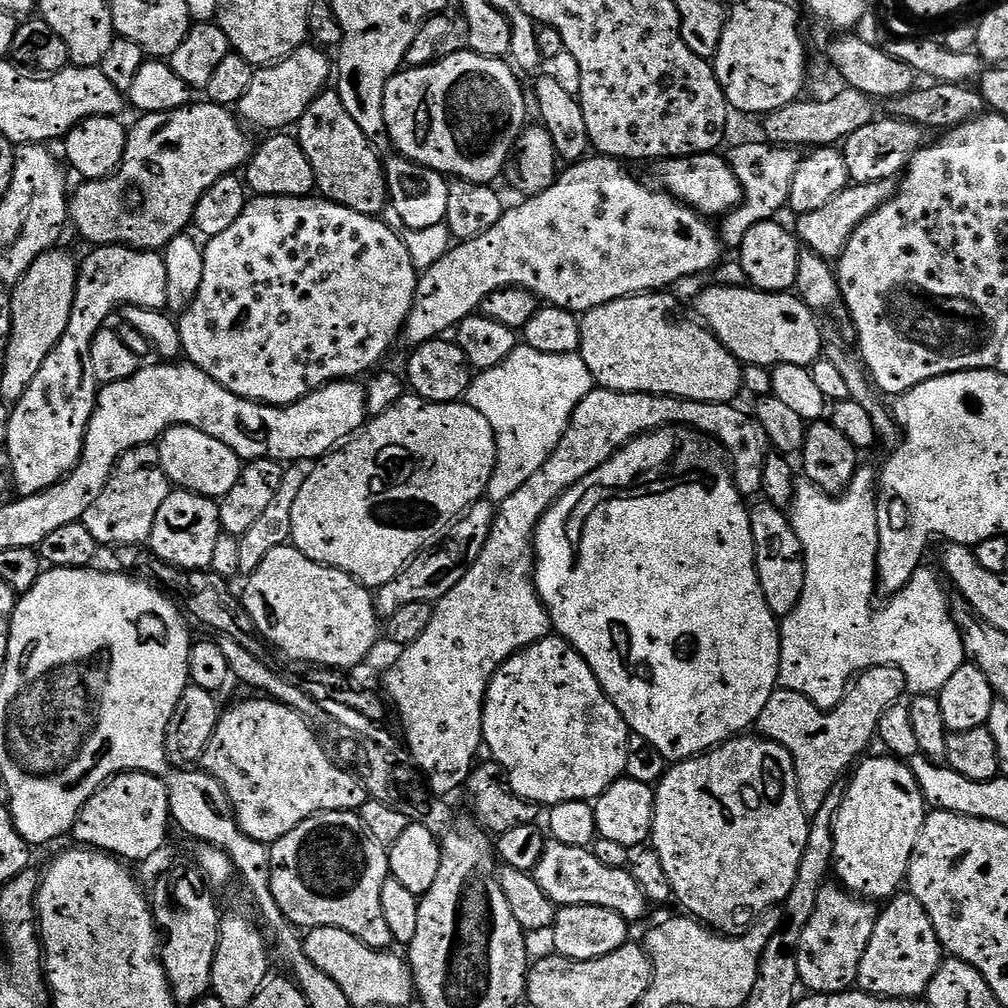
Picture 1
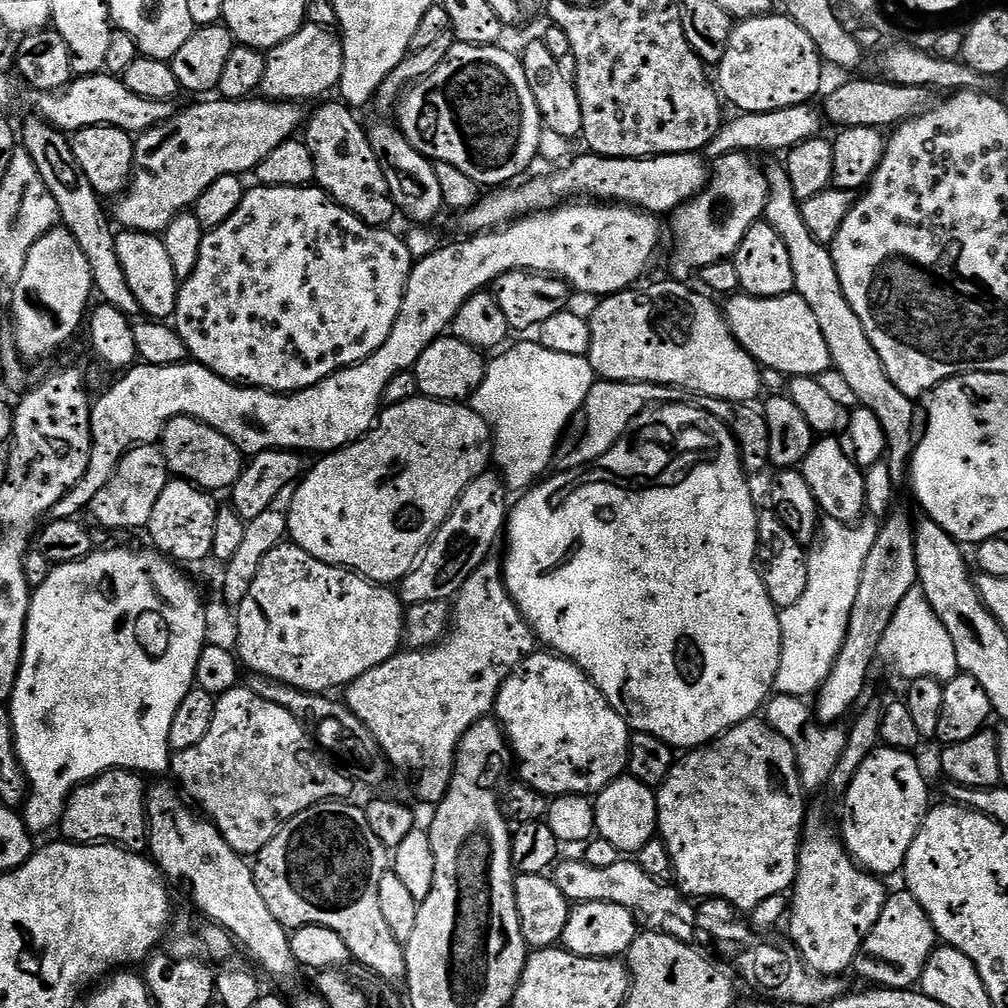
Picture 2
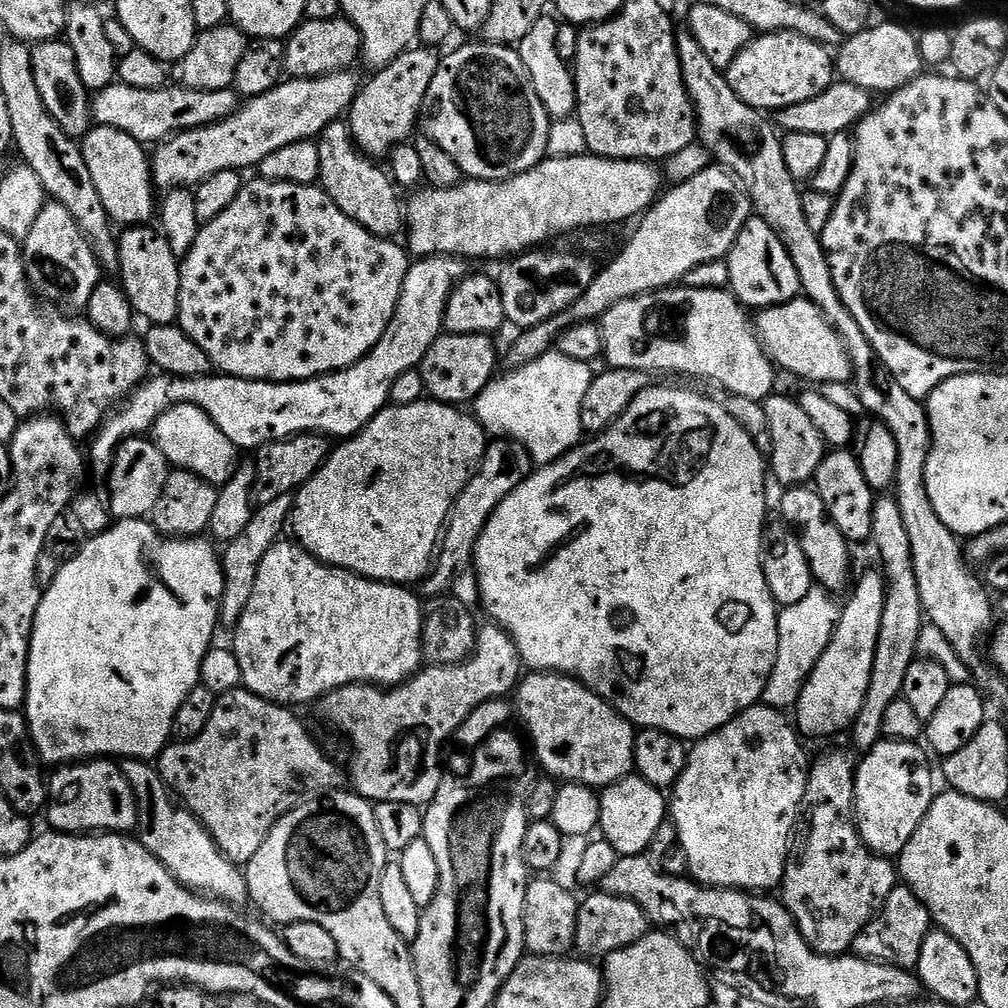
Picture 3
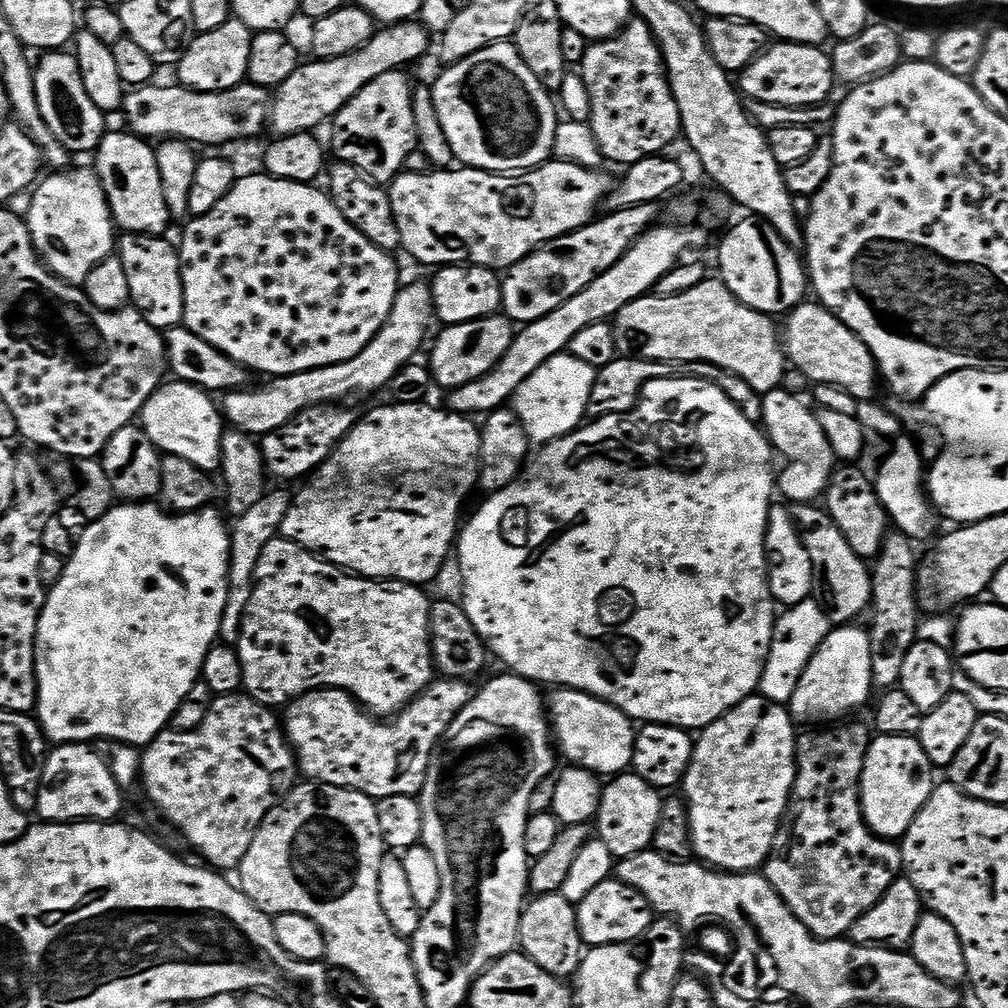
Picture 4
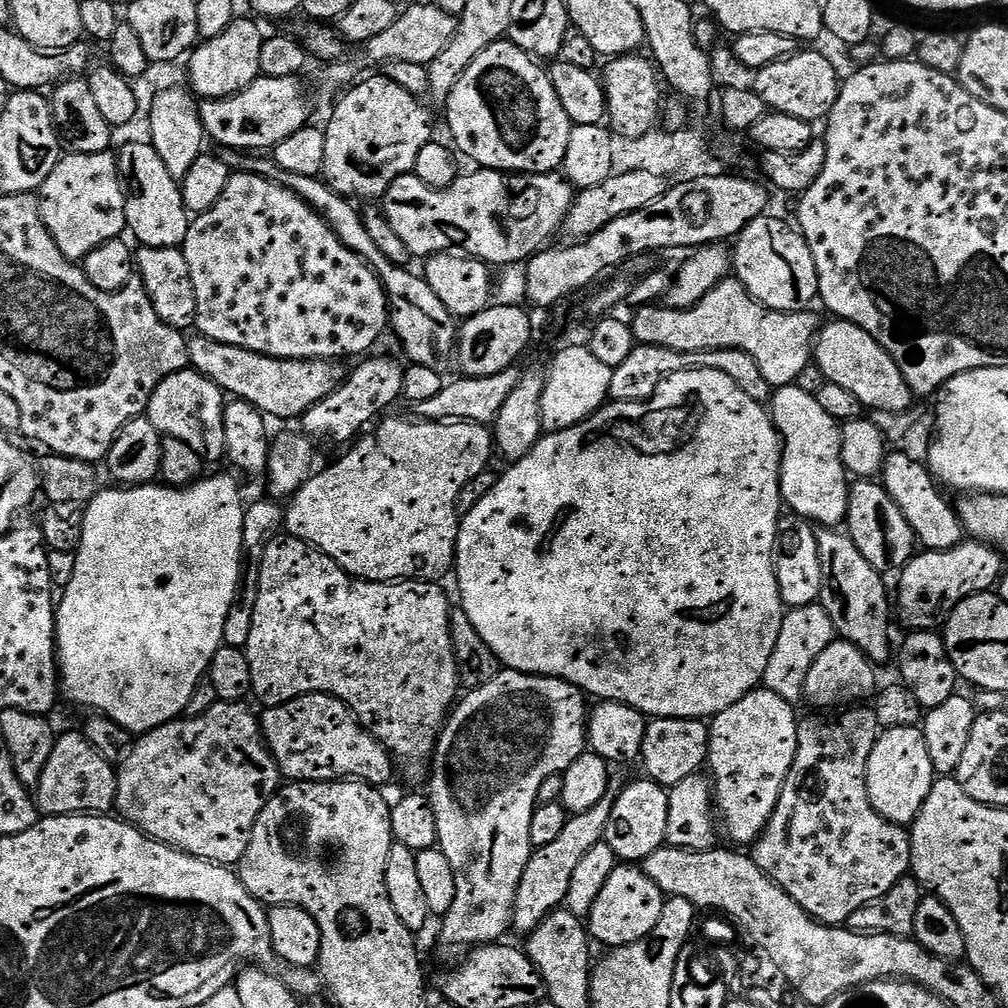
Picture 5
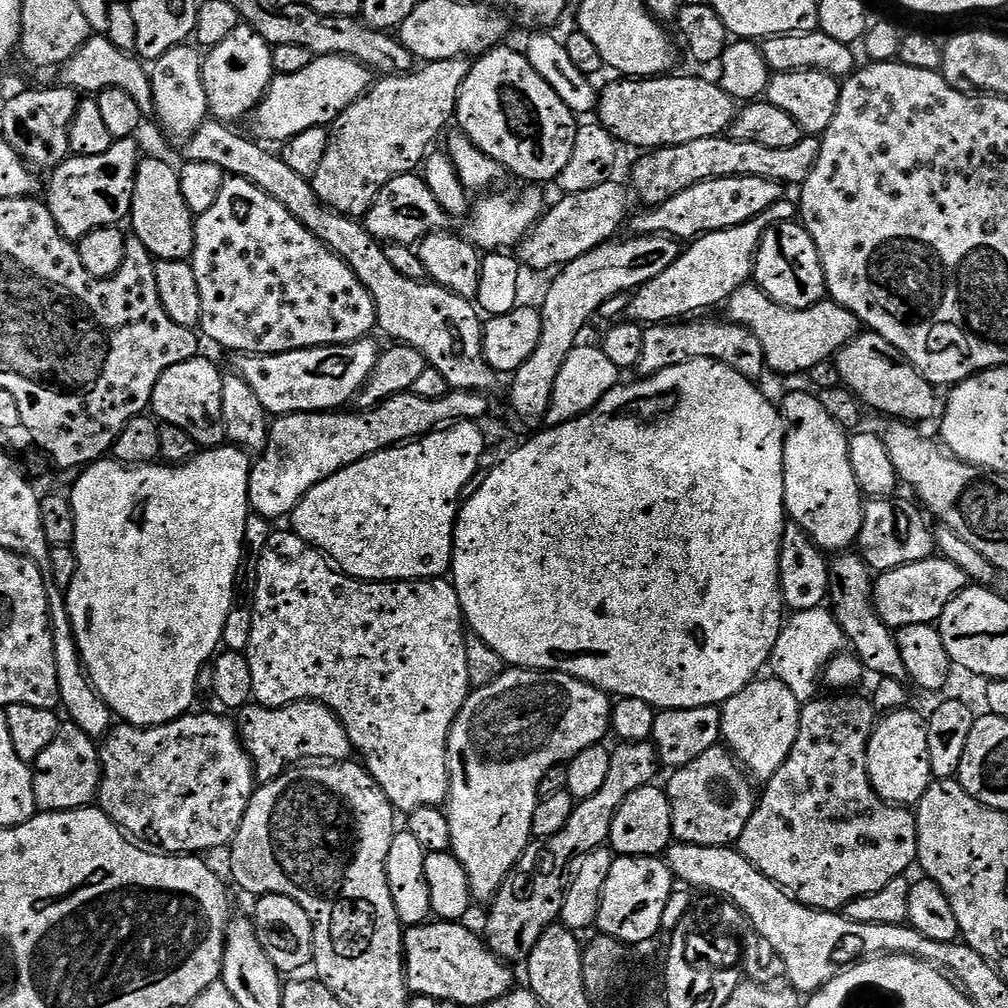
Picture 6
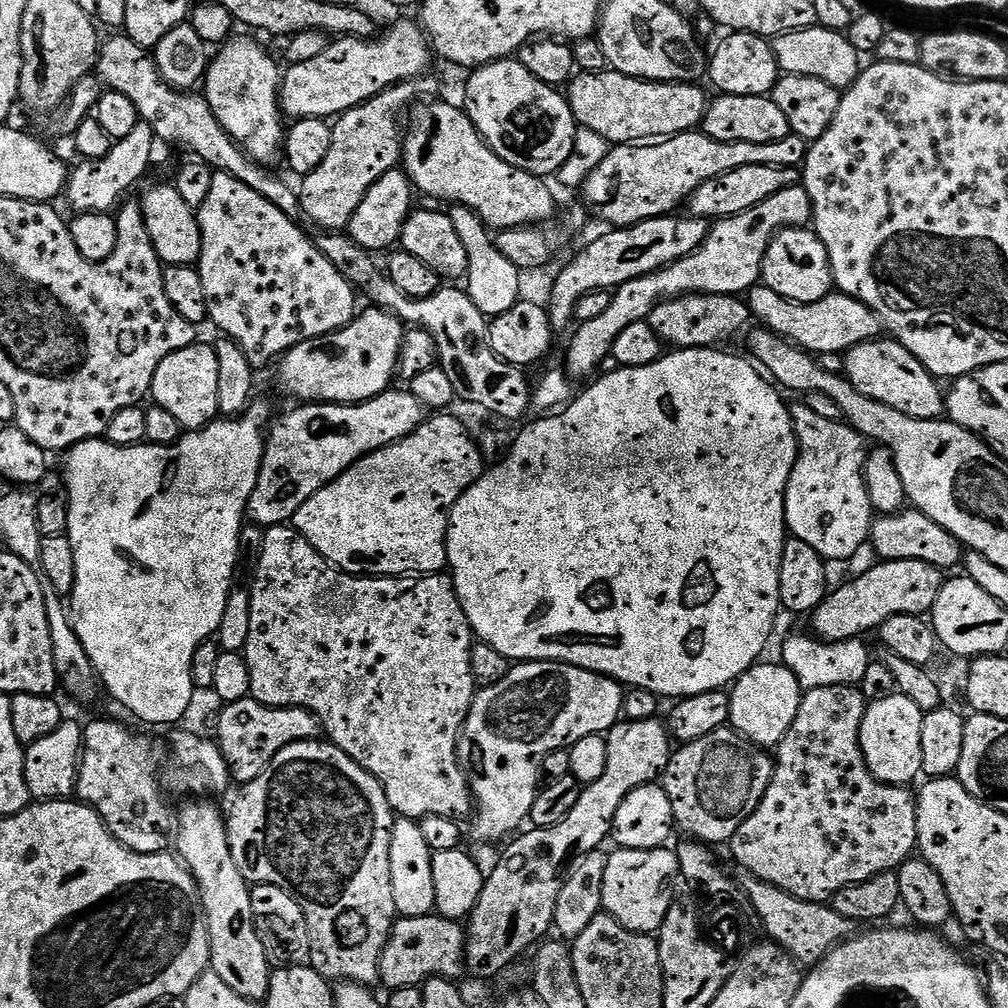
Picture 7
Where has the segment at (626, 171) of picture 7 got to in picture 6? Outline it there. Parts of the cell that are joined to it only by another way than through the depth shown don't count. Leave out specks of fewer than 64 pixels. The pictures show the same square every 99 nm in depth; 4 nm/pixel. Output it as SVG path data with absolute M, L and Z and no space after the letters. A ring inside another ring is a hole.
M723 135L714 138L698 138L698 142L686 142L686 146L661 148L649 151L632 168L632 184L636 192L648 206L655 206L682 194L690 186L703 180L713 180L723 176L753 176L770 178L785 186L799 186L810 178L814 162L818 162L820 137L801 135L795 146L786 150L770 150L770 146L758 146L758 142L738 142Z

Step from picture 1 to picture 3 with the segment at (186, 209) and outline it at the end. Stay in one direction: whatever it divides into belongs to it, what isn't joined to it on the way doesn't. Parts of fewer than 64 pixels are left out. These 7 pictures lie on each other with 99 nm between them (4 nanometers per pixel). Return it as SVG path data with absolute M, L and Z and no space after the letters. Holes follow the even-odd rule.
M345 70L325 76L301 76L285 79L266 94L245 99L236 111L230 113L224 120L207 124L201 128L187 128L185 132L169 136L150 156L155 187L164 188L163 190L191 189L222 170L240 172L245 170L244 168L255 169L270 154L274 154L274 150L282 150L282 146L290 146L290 142L316 140L320 132L326 130L326 126L341 119L351 109L352 103L356 100L356 94L362 87L362 80L359 80L354 73L355 71Z

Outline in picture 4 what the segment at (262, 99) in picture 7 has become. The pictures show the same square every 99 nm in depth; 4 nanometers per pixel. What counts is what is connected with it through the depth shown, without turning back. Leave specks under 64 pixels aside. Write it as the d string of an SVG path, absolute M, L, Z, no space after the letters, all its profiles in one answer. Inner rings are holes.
M235 18L218 26L218 30L199 33L192 39L192 45L180 59L179 83L185 88L193 88L199 92L221 92L245 83L248 80L253 35L252 29Z

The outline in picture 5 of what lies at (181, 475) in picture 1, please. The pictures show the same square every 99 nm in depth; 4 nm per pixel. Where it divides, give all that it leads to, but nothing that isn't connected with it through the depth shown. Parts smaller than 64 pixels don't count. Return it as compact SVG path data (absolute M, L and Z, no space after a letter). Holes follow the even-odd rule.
M185 370L175 372L165 378L154 390L148 403L147 418L160 431L161 437L178 438L178 442L186 442L205 462L225 459L224 429L225 393L210 378L202 374Z

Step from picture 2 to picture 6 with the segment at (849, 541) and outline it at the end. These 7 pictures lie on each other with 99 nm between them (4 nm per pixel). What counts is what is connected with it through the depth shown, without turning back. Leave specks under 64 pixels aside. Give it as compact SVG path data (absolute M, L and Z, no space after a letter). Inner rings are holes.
M827 607L792 612L780 629L778 642L774 642L770 661L771 675L780 680L782 686L794 694L794 698L798 698L801 706L809 704L811 700L817 699L816 687L821 687L825 666L848 647L849 642L844 637L842 626L838 626Z

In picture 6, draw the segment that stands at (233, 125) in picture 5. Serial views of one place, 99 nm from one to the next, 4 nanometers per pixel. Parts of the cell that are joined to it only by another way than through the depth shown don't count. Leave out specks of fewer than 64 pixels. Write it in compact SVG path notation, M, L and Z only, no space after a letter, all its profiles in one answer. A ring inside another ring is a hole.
M348 56L315 57L298 74L273 75L266 94L250 113L251 135L257 141L280 146L294 134L302 134L302 130L331 126L373 83L373 73L357 60Z

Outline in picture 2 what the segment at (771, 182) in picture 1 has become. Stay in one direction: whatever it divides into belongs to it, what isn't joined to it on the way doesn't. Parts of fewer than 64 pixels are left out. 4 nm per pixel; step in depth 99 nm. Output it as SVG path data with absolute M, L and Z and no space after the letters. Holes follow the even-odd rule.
M746 152L722 154L722 158L711 161L708 183L687 204L671 213L672 236L676 239L676 268L680 272L692 272L708 267L712 263L731 261L736 255L738 246L742 246L742 238L750 230L750 226L761 223L768 205L768 178L755 164L753 157Z

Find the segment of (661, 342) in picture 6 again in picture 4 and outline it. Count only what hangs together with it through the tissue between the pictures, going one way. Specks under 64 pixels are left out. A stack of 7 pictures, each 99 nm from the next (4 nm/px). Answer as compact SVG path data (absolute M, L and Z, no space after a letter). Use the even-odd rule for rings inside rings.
M617 358L606 367L599 369L594 382L594 390L590 394L588 416L599 418L610 414L630 412L640 400L640 391L651 380L674 380L676 378L698 378L718 386L729 396L736 405L745 412L751 420L759 421L764 415L761 393L756 392L738 374L730 374L722 370L722 366L714 366L706 362L690 362L689 364L663 364L657 360L633 360Z

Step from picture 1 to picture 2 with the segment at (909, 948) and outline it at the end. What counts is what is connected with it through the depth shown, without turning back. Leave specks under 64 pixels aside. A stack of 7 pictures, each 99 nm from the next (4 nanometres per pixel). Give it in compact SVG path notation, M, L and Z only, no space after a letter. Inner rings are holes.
M901 890L901 892L893 891L889 895L886 906L882 906L882 915L878 918L878 922L874 922L874 930L870 930L870 934L866 934L866 938L858 950L854 972L857 972L862 979L869 980L869 985L872 986L912 988L919 985L920 975L924 973L926 962L937 946L938 937L936 931L926 914L926 910L922 910L918 898L914 898L911 892L907 890Z

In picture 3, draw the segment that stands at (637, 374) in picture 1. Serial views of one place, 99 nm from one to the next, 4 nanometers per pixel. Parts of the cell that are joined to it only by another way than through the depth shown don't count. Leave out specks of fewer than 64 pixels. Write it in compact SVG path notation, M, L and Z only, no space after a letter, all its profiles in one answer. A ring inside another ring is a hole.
M673 286L670 288L661 288L658 292L647 292L641 296L635 296L629 300L618 302L618 306L614 306L610 310L606 310L606 314L601 316L598 323L600 333L604 339L604 350L602 353L603 359L608 368L625 368L626 370L642 370L649 374L655 372L677 372L680 376L697 376L700 380L713 380L716 384L721 384L719 387L725 392L730 392L734 396L742 398L750 398L751 400L759 400L761 402L768 399L772 395L772 386L774 384L774 374L776 368L773 365L772 359L768 357L764 347L760 345L760 339L756 336L756 329L753 321L748 320L749 313L746 311L743 304L732 295L731 291L724 288L710 289L692 289L683 286Z

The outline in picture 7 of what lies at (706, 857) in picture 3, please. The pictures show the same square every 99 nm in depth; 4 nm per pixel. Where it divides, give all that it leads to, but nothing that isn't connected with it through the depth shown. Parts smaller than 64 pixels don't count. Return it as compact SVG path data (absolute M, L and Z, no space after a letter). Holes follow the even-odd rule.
M757 662L731 685L728 724L752 744L772 750L780 745L782 738L786 738L790 726L794 726L794 718L798 718L802 689L798 678L794 678L794 674L782 662L764 663Z

